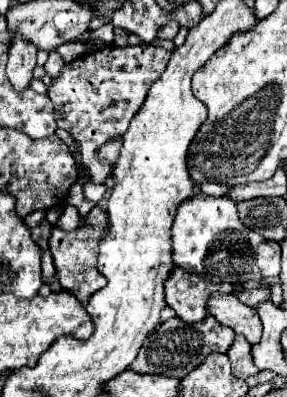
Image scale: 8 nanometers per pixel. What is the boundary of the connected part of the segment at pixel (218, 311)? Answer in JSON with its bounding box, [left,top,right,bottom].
[207,293,261,345]

